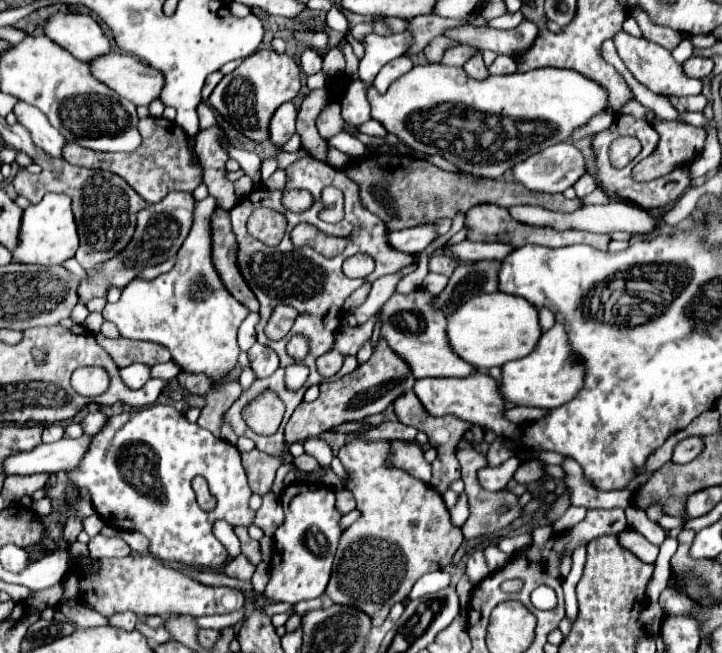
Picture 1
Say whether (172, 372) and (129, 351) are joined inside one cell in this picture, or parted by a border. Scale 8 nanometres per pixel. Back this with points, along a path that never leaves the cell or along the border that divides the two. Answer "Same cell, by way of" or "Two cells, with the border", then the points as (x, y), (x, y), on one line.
Two cells, with the border (150, 367), (158, 365), (159, 363), (166, 363), (170, 360), (173, 360)

